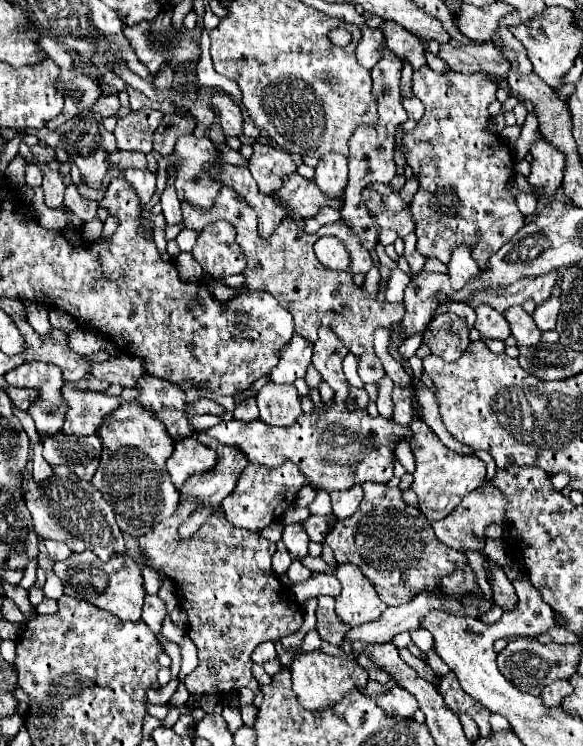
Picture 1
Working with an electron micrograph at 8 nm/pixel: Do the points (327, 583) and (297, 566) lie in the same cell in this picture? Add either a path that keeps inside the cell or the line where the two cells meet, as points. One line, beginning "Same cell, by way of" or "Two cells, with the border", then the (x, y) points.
Two cells, with the border (292, 585), (296, 585), (297, 583), (302, 583), (306, 580), (309, 580), (312, 577), (313, 573)

